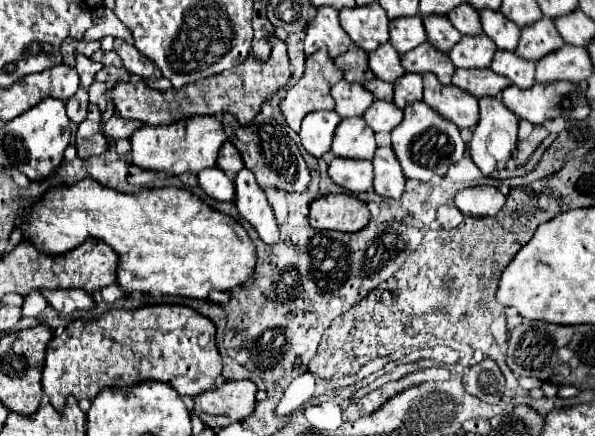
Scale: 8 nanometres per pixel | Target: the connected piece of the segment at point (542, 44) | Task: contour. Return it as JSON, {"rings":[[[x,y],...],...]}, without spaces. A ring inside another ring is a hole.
{"rings":[[[541,18],[537,24],[525,26],[525,30],[521,30],[521,40],[515,54],[525,60],[539,62],[543,56],[563,48],[563,44],[565,42],[561,42],[553,20]]]}

